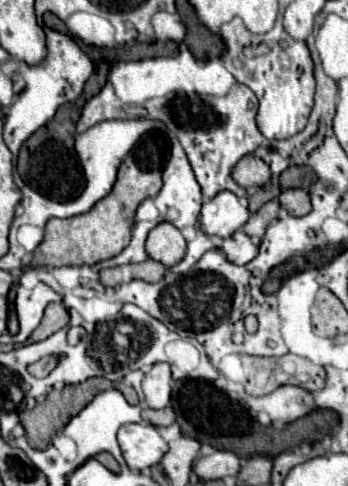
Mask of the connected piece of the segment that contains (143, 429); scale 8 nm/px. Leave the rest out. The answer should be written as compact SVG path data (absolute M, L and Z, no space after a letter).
M149 422L125 424L119 428L119 446L123 458L131 470L145 470L165 456L167 442L161 438L157 428Z

